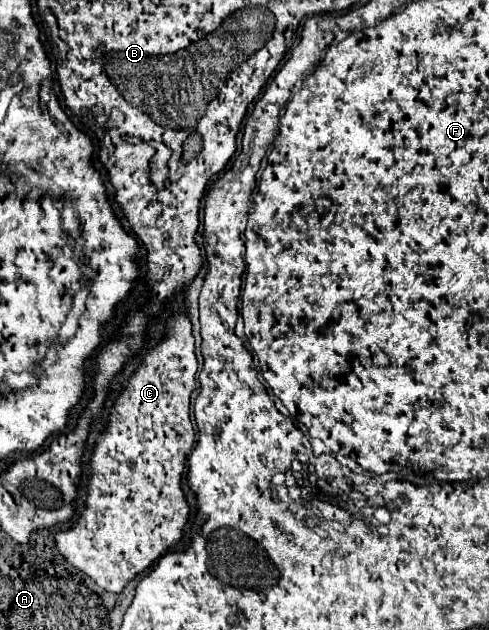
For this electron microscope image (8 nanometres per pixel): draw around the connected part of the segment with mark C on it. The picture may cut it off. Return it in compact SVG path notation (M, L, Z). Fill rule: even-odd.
M180 312L168 320L166 338L144 356L142 366L134 372L126 392L120 394L110 412L108 426L100 436L90 462L94 478L88 482L86 510L80 514L74 528L56 532L58 552L108 592L122 592L132 578L150 568L152 562L182 538L190 508L180 482L186 458L196 442L190 422L190 394L196 390L196 370L198 362L194 354L192 324L188 314Z

